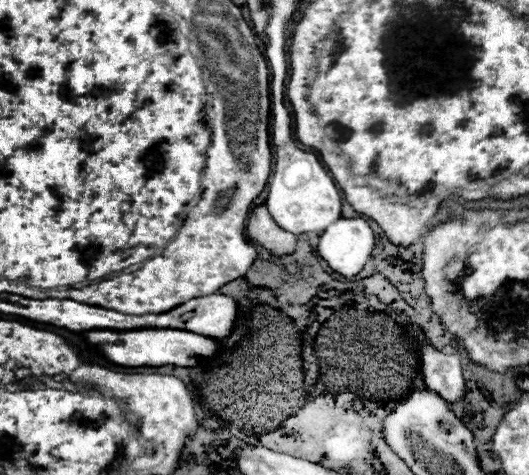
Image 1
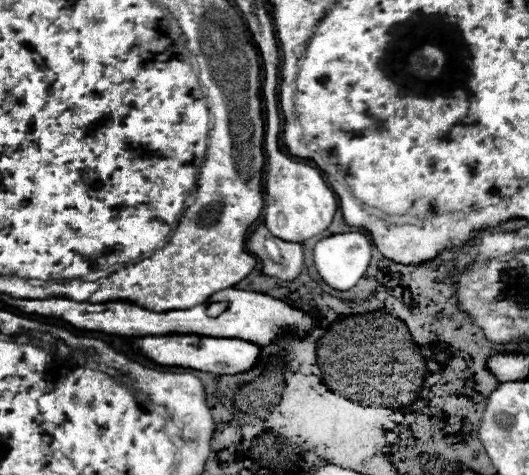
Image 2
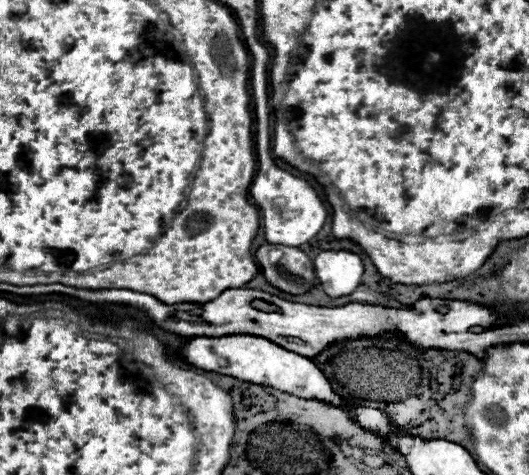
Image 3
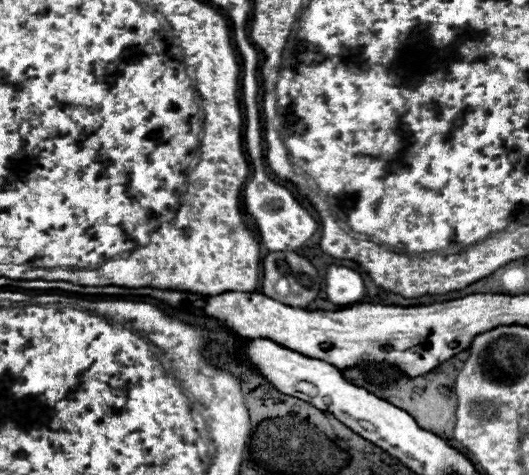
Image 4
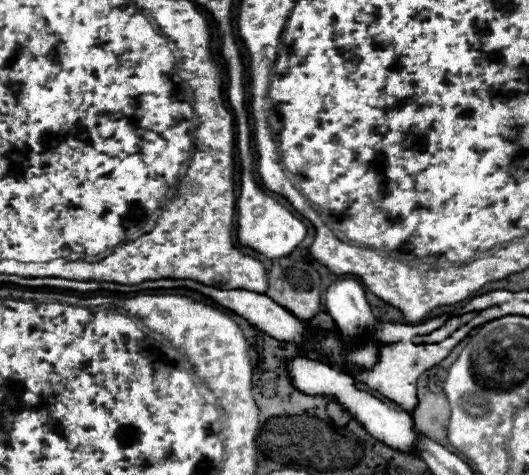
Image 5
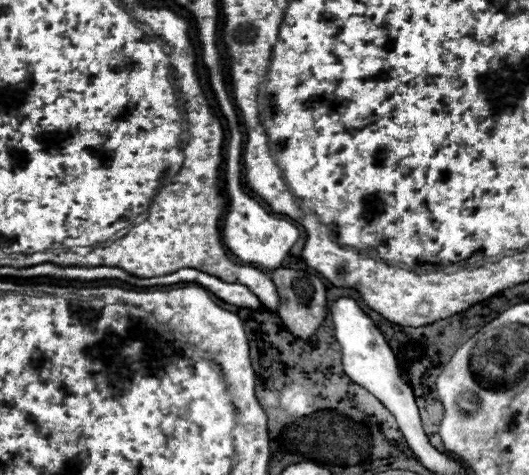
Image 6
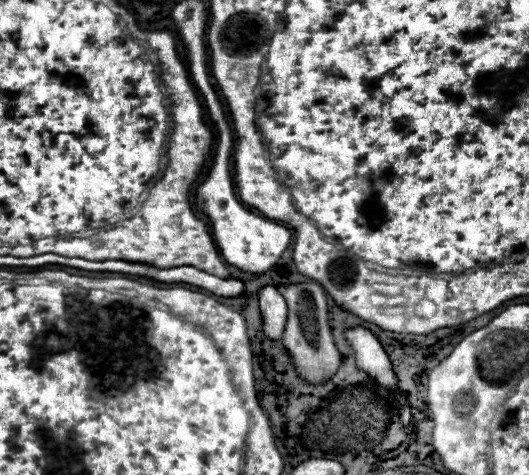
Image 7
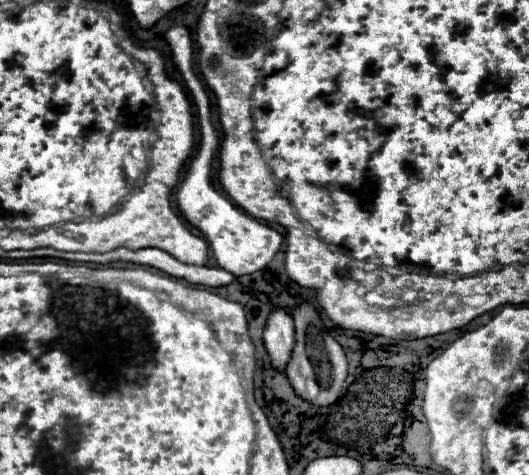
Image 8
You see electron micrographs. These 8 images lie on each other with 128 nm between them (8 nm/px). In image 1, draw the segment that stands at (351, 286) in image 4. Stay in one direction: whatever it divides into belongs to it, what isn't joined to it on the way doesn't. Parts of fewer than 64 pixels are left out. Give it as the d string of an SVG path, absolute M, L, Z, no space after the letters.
M338 218L322 232L316 246L318 256L342 278L354 278L370 258L374 248L374 234L362 218Z

